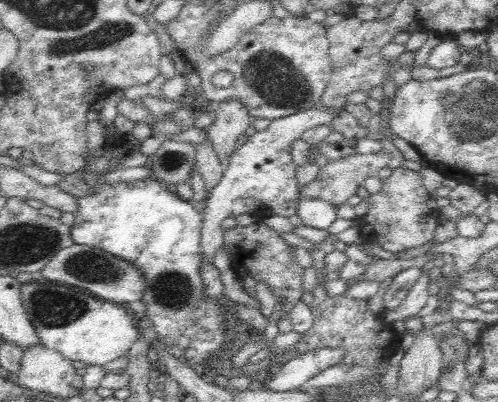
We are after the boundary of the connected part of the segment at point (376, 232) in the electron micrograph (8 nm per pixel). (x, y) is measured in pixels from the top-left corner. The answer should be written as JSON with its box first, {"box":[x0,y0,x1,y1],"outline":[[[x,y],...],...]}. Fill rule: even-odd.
{"box":[358,167,438,252],"outline":[[[396,167],[389,178],[382,180],[379,192],[363,199],[368,207],[366,214],[358,220],[362,245],[376,243],[382,250],[398,252],[434,242],[438,220],[426,205],[428,195],[420,172]]]}

